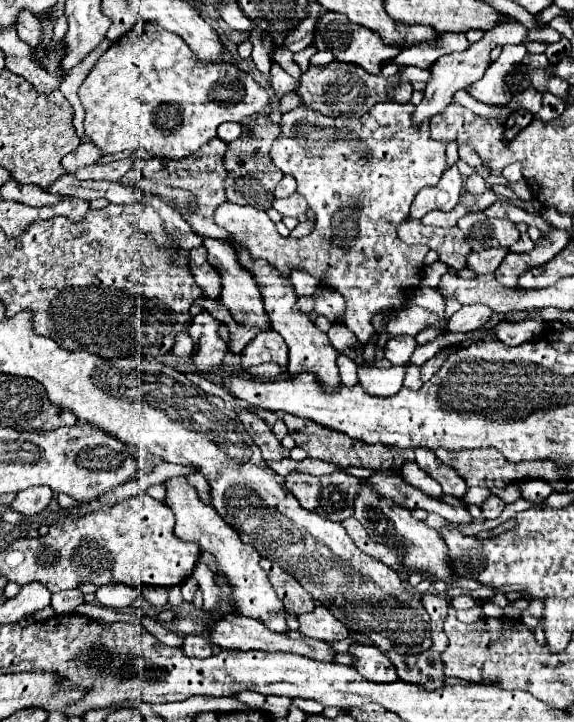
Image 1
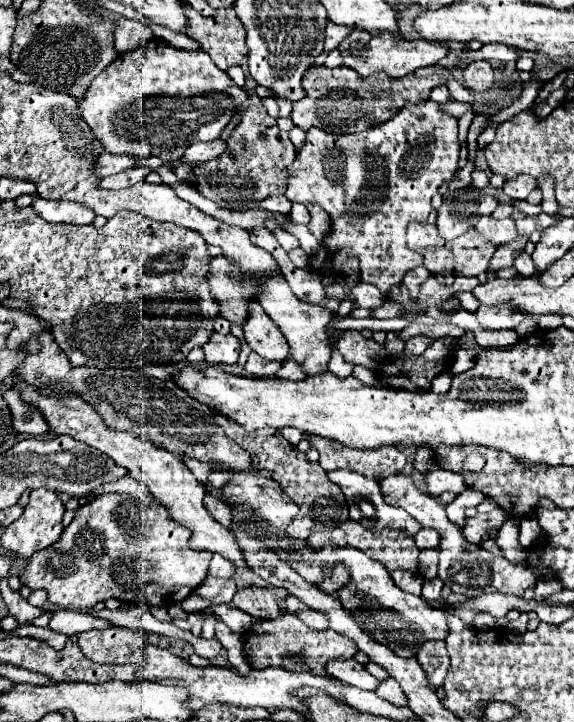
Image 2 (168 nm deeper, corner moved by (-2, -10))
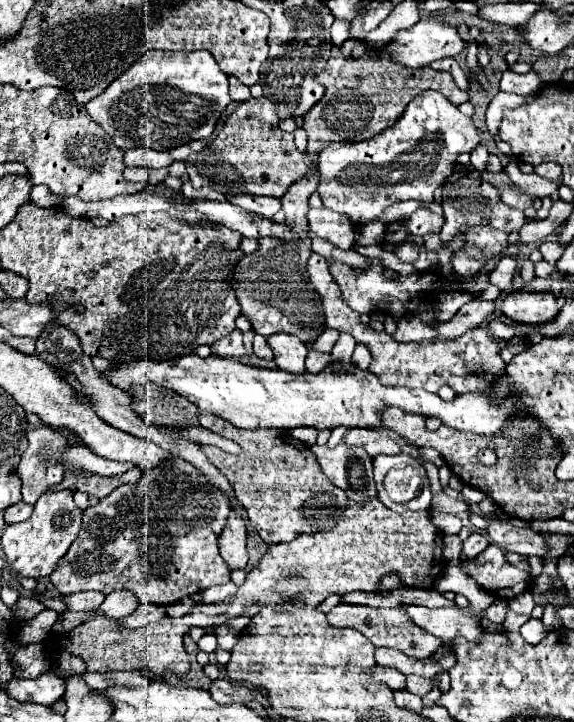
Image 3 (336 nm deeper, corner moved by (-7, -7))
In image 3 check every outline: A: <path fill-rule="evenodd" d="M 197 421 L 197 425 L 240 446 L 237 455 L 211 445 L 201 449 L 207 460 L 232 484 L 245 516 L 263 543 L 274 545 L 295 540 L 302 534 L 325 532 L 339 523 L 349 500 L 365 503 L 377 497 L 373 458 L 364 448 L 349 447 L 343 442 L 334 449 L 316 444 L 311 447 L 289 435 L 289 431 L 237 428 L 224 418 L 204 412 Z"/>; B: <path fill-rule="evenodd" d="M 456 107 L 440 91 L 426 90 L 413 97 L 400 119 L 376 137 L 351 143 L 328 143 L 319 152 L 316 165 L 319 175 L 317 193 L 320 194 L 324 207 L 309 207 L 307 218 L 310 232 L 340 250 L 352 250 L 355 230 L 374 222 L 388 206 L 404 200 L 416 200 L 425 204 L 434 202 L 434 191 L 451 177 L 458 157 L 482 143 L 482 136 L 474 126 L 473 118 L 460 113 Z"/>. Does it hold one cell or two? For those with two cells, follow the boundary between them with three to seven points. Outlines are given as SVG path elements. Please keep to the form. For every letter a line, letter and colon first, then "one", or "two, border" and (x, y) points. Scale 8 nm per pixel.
A: two, border (311, 447), (309, 449), (319, 464), (320, 469), (349, 499)
B: two, border (324, 207), (344, 213), (355, 229)

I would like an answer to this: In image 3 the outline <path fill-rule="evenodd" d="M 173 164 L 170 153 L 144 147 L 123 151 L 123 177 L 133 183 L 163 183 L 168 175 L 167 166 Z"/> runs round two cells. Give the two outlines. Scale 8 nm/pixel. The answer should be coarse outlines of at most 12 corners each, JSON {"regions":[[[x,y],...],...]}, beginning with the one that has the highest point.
{"regions":[[[144,147],[123,151],[123,167],[167,168],[170,153]],[[123,167],[127,182],[160,184],[167,168]]]}

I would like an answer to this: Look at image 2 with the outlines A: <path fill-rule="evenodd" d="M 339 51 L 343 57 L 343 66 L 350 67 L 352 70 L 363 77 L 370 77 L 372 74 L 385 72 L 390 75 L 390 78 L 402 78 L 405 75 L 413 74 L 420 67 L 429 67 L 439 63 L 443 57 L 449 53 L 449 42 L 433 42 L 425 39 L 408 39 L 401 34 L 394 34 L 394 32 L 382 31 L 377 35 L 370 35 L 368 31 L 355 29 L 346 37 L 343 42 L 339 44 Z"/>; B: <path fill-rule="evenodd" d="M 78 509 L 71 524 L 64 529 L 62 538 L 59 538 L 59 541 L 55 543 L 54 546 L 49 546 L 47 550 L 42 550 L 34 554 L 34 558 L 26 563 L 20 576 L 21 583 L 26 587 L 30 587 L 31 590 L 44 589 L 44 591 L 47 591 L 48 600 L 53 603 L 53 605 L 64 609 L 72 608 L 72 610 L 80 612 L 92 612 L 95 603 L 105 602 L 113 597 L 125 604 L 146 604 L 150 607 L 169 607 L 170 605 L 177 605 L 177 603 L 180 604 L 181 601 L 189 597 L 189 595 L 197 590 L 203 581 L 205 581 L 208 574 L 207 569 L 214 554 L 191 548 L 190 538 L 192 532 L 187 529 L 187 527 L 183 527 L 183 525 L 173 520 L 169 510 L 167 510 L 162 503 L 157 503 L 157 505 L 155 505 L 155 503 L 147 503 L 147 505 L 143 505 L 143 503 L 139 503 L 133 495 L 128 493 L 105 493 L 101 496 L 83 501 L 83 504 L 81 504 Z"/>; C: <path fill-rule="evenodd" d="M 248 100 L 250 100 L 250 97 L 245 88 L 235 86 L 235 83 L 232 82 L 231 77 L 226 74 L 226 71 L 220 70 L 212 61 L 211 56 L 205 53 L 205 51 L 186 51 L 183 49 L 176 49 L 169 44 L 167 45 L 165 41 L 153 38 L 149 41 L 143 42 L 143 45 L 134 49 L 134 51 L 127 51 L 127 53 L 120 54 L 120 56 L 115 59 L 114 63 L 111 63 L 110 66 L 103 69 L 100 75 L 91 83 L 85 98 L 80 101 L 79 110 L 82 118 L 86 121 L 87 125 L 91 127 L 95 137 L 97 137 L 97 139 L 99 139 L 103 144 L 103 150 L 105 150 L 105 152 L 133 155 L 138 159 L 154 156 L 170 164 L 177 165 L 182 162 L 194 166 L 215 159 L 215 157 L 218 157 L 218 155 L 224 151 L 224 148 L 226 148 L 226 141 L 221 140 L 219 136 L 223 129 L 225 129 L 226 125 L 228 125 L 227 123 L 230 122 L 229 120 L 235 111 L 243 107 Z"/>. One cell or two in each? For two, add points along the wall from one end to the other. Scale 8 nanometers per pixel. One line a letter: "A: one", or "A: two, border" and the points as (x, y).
A: one
B: one
C: two, border (218, 138), (209, 141), (194, 141), (182, 153), (180, 161)

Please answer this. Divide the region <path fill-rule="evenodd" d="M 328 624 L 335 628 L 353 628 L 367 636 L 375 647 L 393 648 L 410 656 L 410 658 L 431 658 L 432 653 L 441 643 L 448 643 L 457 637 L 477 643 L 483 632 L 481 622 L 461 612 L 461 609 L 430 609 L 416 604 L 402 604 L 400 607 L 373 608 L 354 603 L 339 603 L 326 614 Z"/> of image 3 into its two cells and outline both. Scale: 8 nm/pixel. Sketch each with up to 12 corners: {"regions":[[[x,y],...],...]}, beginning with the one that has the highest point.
{"regions":[[[339,603],[325,615],[375,647],[429,659],[442,639],[399,607]],[[402,604],[417,628],[477,643],[481,622],[461,609]]]}

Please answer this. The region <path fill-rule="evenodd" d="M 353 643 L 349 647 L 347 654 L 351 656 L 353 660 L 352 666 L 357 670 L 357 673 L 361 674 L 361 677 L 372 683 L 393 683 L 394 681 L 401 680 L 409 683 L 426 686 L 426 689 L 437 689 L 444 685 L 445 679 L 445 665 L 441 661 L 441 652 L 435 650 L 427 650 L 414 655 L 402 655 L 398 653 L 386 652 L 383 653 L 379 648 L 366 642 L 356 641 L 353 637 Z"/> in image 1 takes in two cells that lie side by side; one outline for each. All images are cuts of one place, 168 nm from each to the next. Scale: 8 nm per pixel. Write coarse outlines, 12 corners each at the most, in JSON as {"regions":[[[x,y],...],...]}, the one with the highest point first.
{"regions":[[[356,641],[347,654],[361,677],[393,683],[398,674],[386,653]],[[386,652],[398,680],[437,689],[444,685],[441,652]]]}

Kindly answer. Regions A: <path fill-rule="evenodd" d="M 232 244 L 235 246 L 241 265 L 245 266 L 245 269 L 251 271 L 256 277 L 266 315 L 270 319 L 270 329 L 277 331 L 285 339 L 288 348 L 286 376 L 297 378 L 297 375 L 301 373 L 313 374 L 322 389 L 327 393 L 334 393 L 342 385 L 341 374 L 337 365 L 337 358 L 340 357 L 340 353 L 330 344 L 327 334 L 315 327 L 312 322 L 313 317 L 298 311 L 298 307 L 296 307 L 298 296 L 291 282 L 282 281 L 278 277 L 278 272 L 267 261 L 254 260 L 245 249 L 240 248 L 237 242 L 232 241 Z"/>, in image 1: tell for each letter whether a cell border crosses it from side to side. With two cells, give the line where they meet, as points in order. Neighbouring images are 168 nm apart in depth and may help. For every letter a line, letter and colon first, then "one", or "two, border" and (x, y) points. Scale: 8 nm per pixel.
A: one

